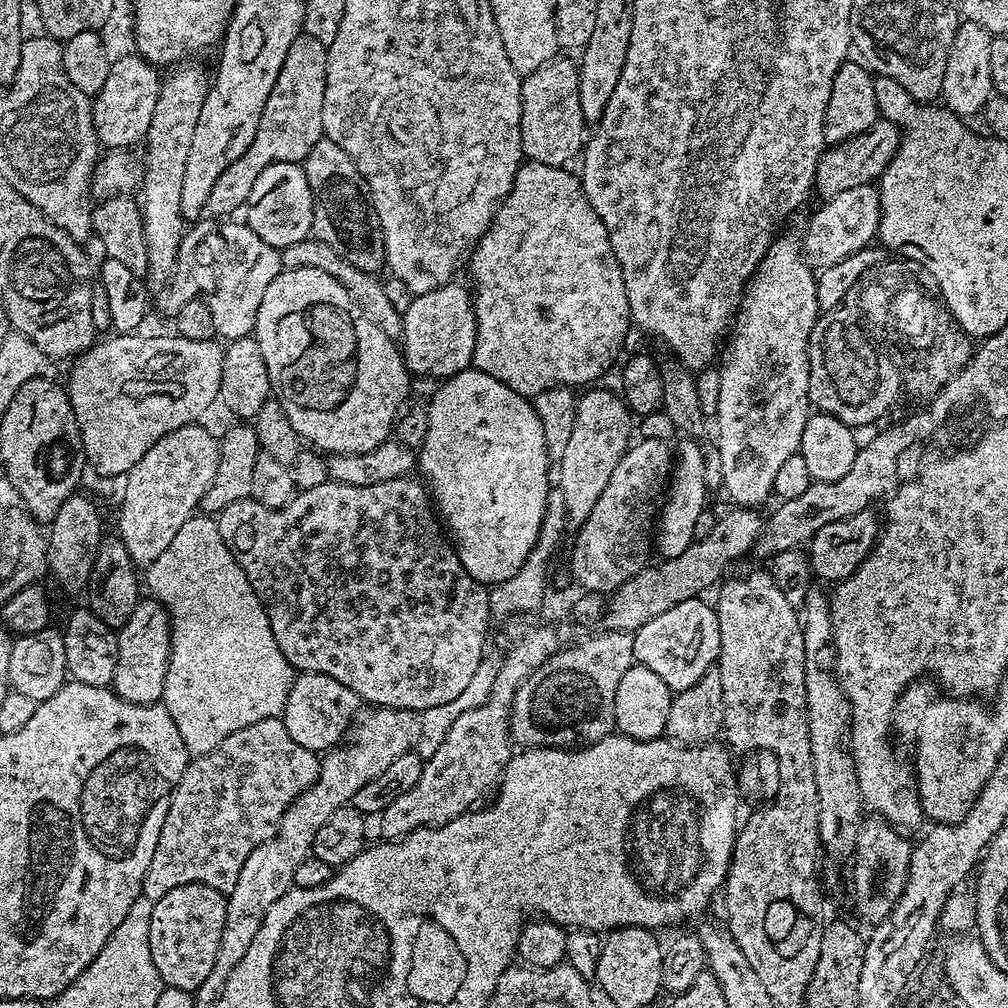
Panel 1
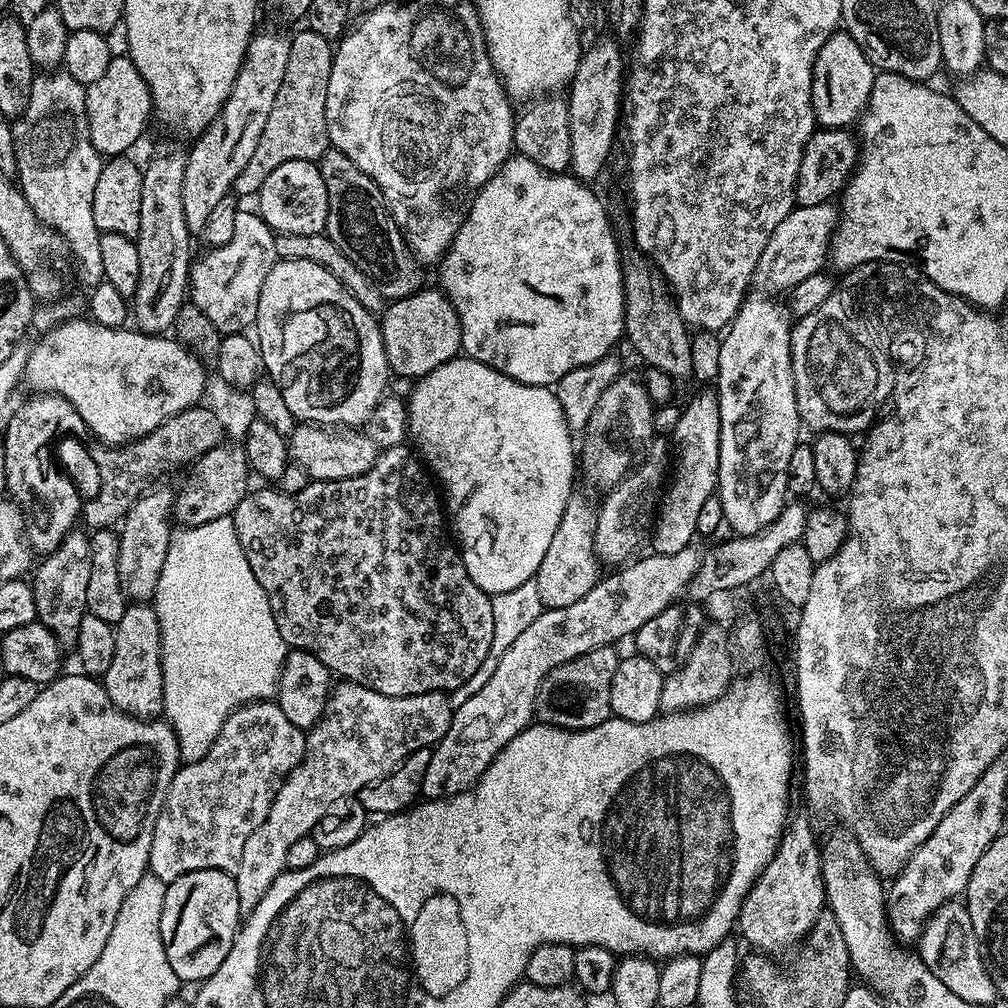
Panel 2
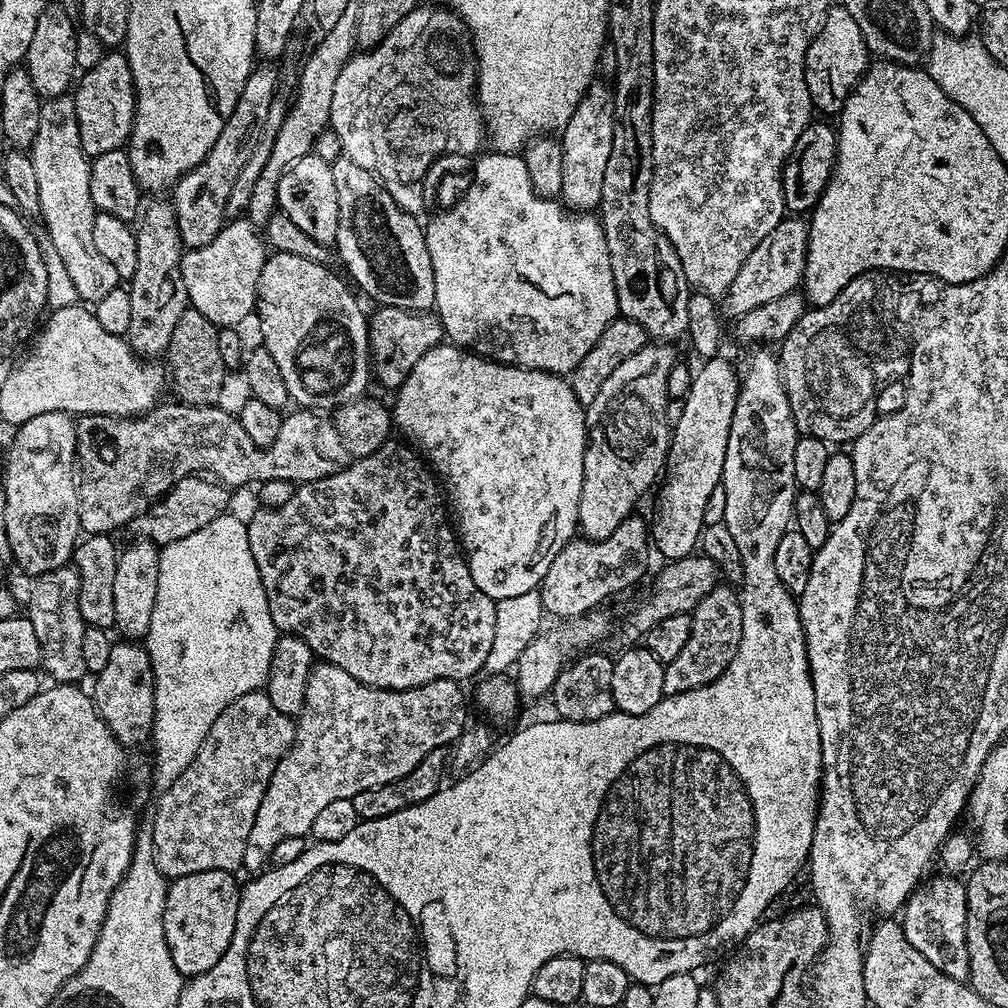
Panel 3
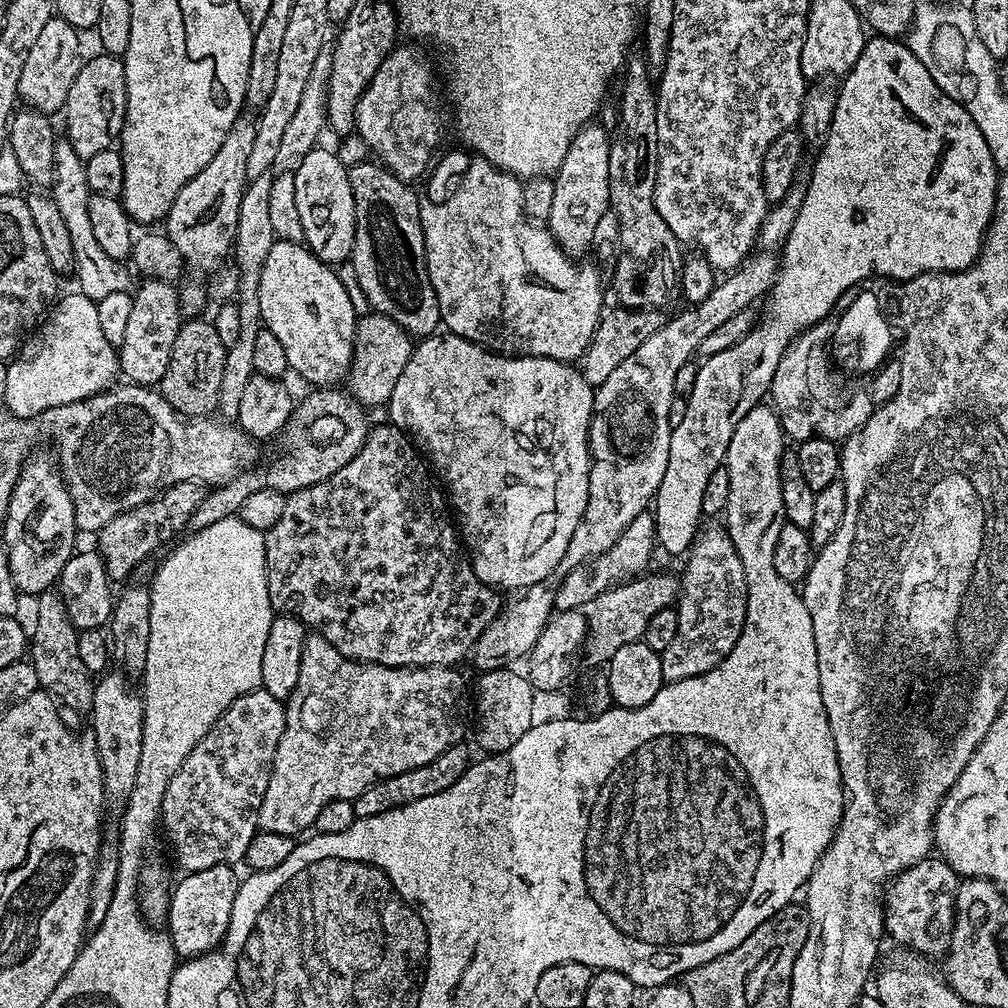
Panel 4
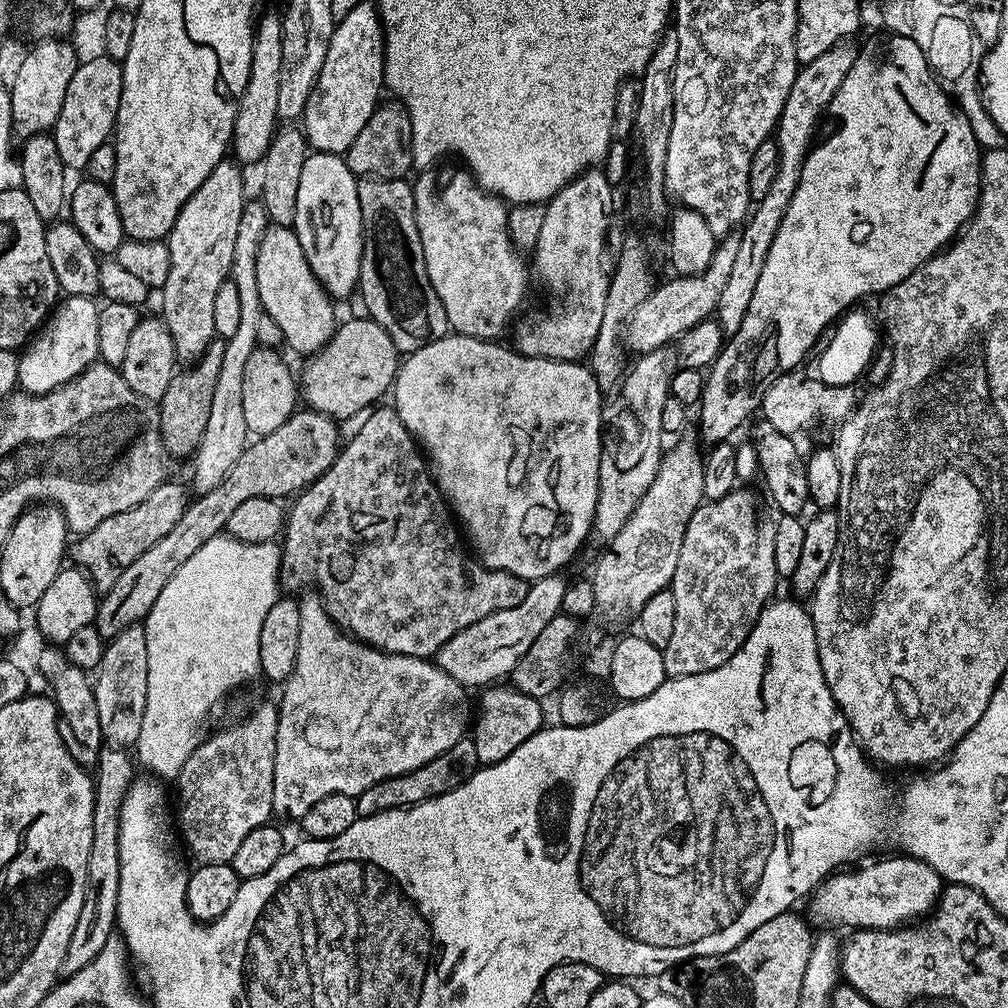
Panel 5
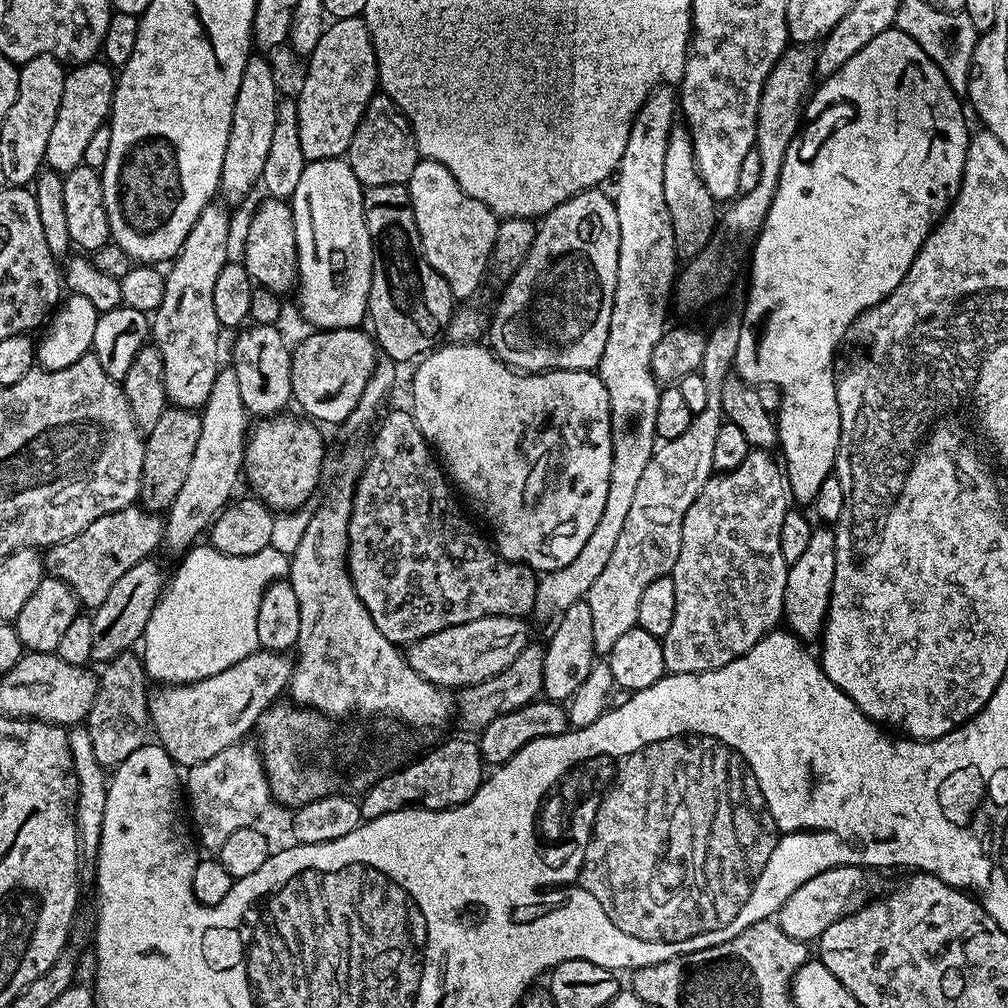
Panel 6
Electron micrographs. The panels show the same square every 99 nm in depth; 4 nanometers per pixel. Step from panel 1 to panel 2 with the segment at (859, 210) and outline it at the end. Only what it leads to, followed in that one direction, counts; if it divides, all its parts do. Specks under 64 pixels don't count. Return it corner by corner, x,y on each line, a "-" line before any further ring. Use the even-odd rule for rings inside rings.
831,203
818,206
796,206
772,233
767,235
760,261
756,264
756,280
768,288
794,289
803,279
809,278
825,267
828,245
838,223
838,212

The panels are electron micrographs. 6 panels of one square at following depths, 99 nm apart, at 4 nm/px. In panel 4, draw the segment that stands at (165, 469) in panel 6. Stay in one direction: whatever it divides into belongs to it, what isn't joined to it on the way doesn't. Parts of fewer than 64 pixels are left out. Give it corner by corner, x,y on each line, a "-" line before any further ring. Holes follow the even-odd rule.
190,318
181,323
178,335
174,338
170,363
158,385
160,393
177,413
192,419
213,415
219,409
226,352
226,340
216,333
211,321

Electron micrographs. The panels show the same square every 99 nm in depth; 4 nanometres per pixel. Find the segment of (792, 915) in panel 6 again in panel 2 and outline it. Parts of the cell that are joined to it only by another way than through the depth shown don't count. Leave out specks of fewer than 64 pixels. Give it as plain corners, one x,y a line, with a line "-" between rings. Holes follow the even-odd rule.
960,898
947,900
924,921
918,941
918,955
922,962
926,962
934,978
939,978
950,990
954,990
958,998
966,998
966,1002
974,1002
978,1006
997,1003
996,984
986,971
986,962
972,929
972,913
969,905
962,901

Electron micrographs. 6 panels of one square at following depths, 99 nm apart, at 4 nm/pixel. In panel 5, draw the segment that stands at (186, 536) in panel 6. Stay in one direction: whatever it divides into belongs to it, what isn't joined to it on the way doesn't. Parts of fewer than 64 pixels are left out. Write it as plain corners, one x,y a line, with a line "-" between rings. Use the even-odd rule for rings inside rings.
259,198
249,199
242,210
242,222
238,222
238,235
234,241
234,258
230,261
228,275
230,281
238,288
241,317
238,330
223,341
222,368
218,373
218,382
215,383
214,398
211,399
210,418
207,419
206,430
202,434
202,442
197,446
192,463
193,493
199,494
214,490
226,474
238,462
245,448
250,443
250,433
246,426
246,417
242,410
242,378
246,374
246,361
258,346
258,318
262,315
260,299
258,298
258,248
262,243
262,236
270,226
266,206

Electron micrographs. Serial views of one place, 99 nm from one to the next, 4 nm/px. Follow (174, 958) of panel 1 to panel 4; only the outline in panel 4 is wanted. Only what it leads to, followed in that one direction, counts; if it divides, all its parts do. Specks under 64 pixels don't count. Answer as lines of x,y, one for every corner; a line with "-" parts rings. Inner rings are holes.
231,864
214,865
209,869
181,875
182,878
177,884
175,881
168,901
166,932
177,957
205,956
208,952
219,949
220,942
230,926
234,898
242,883
241,877
239,875
236,877
235,871
237,869

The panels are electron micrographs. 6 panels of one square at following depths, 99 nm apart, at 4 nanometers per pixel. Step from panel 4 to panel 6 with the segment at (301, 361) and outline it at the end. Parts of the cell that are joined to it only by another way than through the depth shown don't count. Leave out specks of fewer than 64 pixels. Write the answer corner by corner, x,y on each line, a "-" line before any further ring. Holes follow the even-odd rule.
264,198
252,212
248,229
244,232
244,257
242,263
251,279
257,285
269,288
271,292
285,294
297,287
296,275
296,235
292,205
288,200

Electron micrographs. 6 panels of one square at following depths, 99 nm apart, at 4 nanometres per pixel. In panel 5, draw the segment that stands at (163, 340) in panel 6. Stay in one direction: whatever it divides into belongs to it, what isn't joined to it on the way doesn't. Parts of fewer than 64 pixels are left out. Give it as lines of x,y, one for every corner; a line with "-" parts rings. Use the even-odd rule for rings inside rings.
225,158
190,194
186,206
178,214
166,243
170,250
170,274
162,289
160,304
164,307
162,319
174,338
176,358
180,362
196,362
217,339
214,328
214,298
222,284
229,279
230,261
234,258
234,241
238,222
246,203
244,176
235,159

